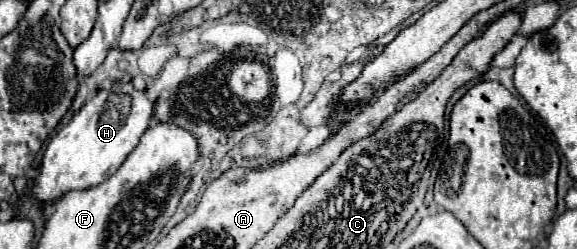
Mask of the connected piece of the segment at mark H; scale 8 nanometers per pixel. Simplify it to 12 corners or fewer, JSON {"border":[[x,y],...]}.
{"border":[[117,82],[47,144],[47,204],[113,176],[149,128],[147,92]]}

